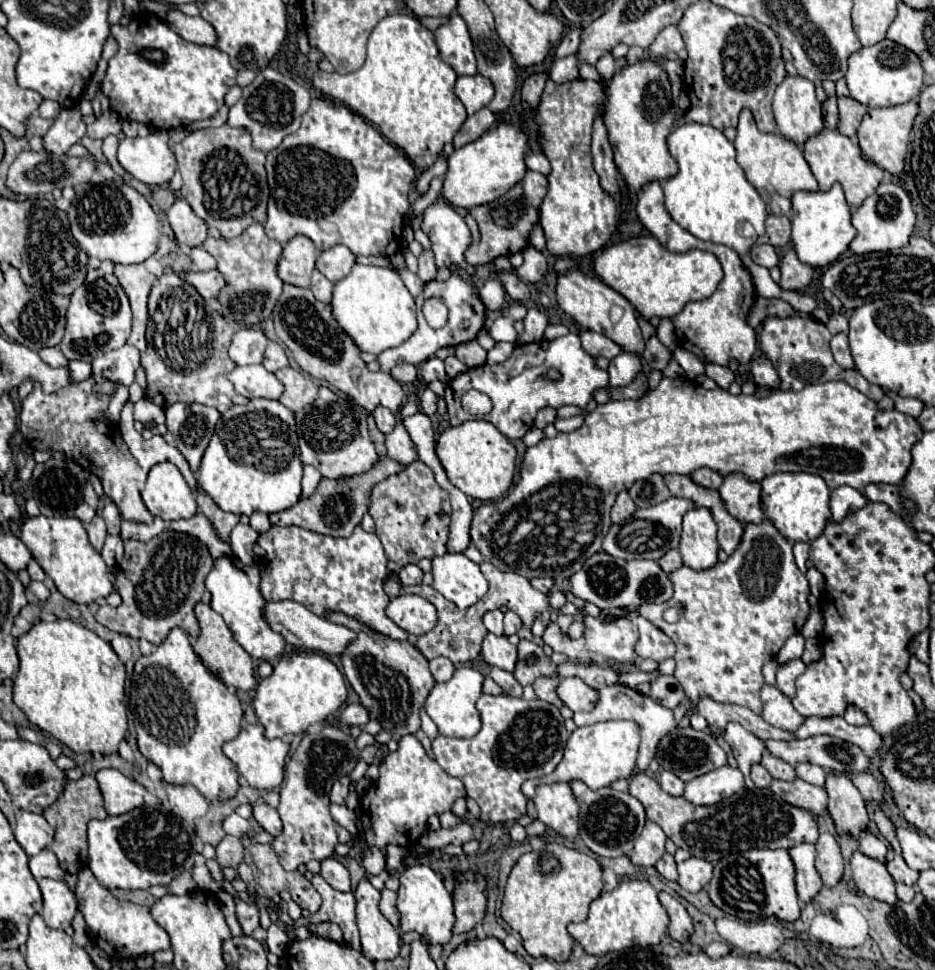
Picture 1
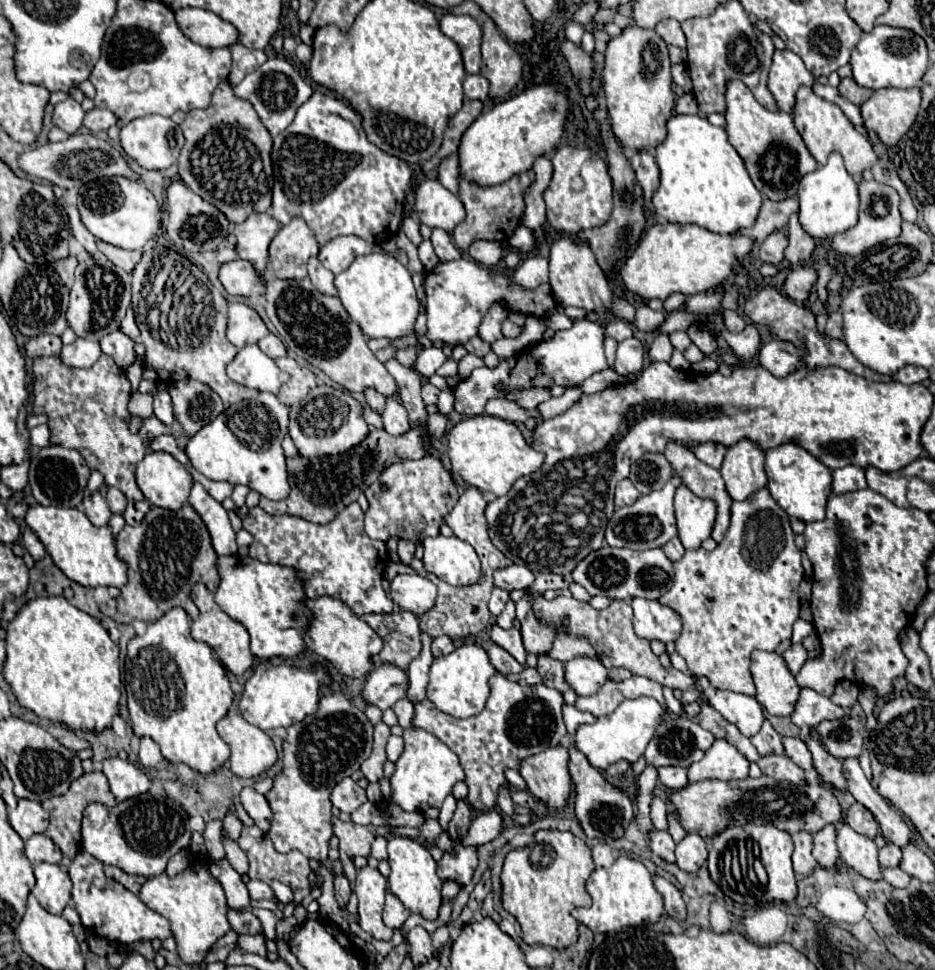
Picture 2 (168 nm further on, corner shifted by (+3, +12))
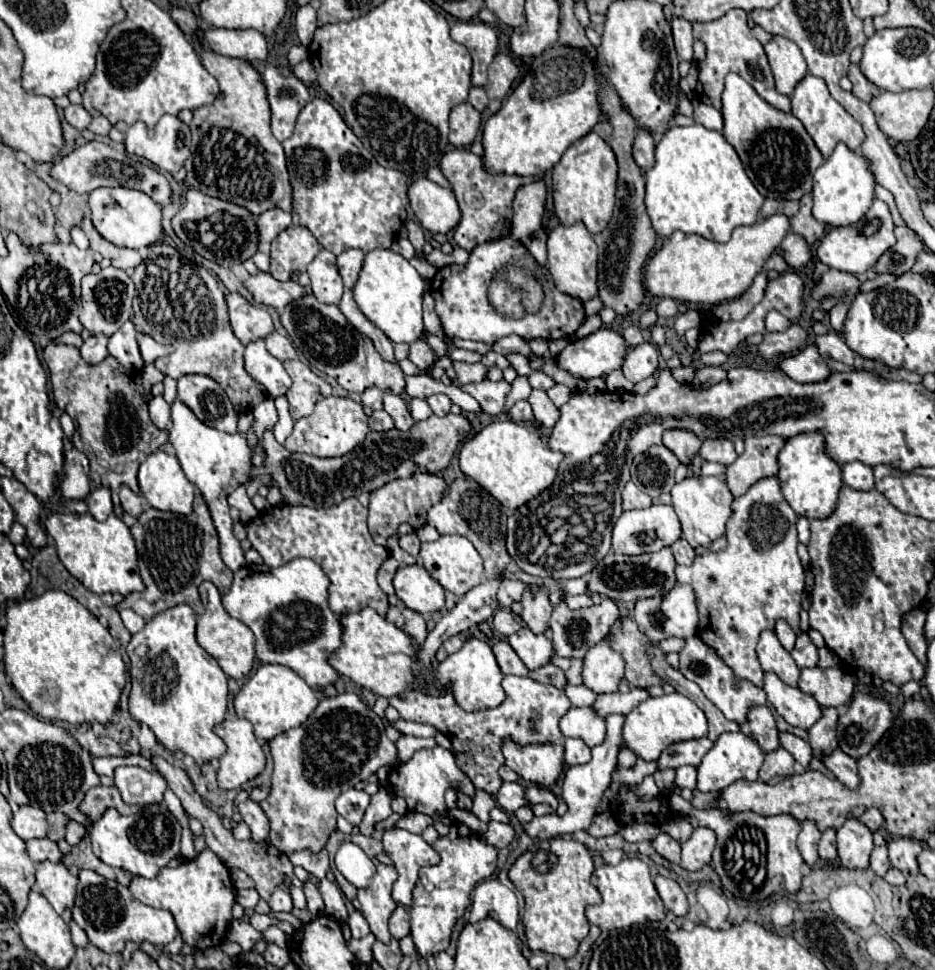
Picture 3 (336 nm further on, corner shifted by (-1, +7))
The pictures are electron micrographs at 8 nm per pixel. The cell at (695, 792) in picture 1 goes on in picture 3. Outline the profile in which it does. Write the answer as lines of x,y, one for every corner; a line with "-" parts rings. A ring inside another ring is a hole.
725,732
719,736
719,740
713,744
713,748
709,750
709,754
705,754
703,762
697,766
699,776
697,776
697,788
701,792
715,792
715,790
723,790
725,786
733,784
735,780
757,780
757,772
763,764
765,752
761,750
761,746
757,744
757,740
753,740
751,736
743,734
743,732

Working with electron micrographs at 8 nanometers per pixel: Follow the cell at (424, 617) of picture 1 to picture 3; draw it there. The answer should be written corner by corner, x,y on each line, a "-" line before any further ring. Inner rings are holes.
419,564
399,566
393,586
395,594
405,602
405,606
423,616
439,612
445,606
443,586

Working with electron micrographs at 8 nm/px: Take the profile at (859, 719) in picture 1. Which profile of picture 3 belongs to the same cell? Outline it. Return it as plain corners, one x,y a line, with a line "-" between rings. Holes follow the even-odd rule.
803,668
799,690
813,696
821,706
843,706
853,696
855,682
849,672
841,668

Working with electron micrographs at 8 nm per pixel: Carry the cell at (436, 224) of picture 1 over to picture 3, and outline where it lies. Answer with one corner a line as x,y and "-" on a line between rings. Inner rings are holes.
417,178
413,184
409,184
407,198
415,218
429,232
447,234
461,218
453,190
443,188
427,178

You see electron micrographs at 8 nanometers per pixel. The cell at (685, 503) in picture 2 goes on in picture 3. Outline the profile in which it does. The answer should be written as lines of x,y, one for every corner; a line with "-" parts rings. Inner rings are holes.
691,476
675,484
671,490
671,504
679,516
683,538
693,548
699,546
707,548
713,540
725,534
725,524
731,516
731,502
733,502
733,494
727,488
727,482
719,480
717,476

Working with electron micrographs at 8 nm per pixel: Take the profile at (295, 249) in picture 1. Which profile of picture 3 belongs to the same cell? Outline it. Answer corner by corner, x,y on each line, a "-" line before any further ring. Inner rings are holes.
289,226
271,242
271,276
309,286
307,266
321,250
321,244
305,226

